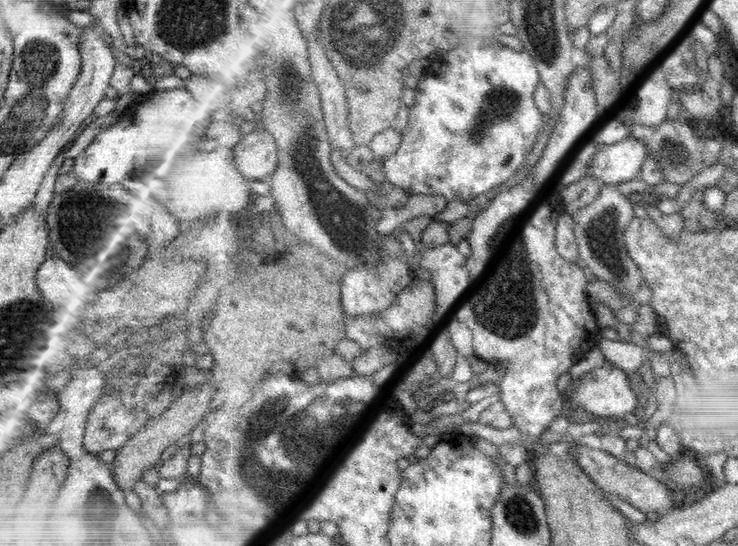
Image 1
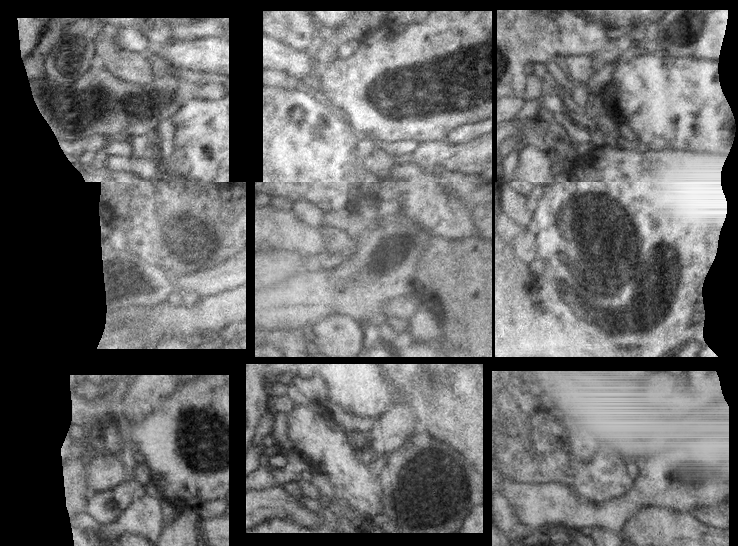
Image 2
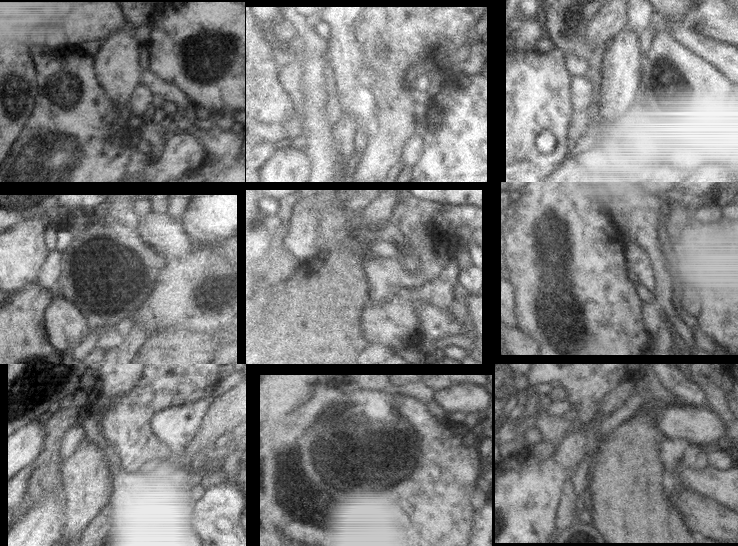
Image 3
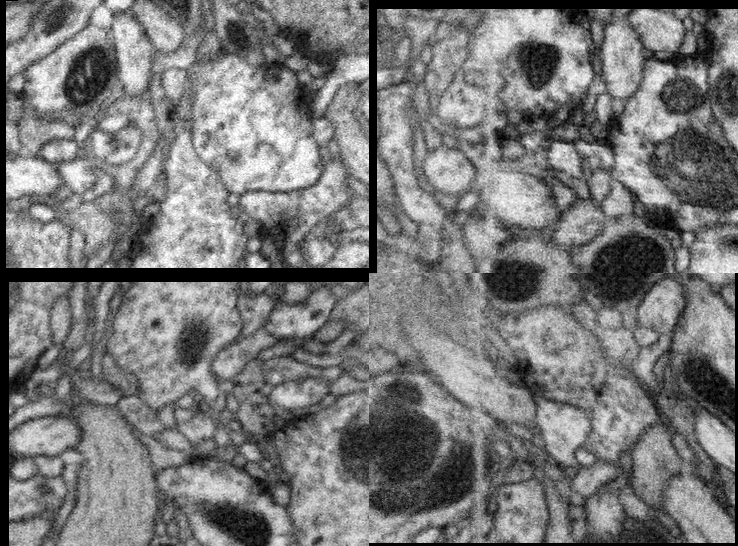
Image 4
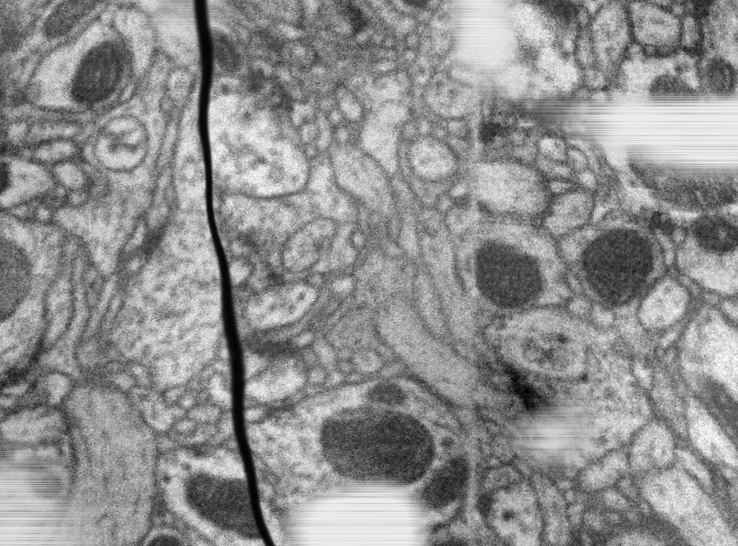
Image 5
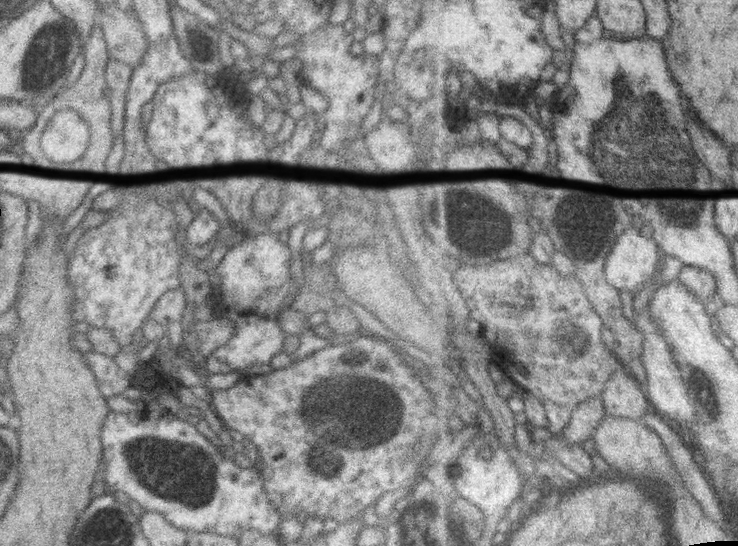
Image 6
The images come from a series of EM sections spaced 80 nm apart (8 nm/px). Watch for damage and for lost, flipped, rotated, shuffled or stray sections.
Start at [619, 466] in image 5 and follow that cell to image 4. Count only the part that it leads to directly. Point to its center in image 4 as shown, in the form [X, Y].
[587, 481]

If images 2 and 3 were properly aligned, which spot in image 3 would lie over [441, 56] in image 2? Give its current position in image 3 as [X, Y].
[584, 284]

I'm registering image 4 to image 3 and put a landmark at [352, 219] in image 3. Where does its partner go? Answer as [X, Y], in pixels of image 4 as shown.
[381, 220]

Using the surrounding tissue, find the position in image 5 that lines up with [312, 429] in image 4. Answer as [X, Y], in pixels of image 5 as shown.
[289, 423]

